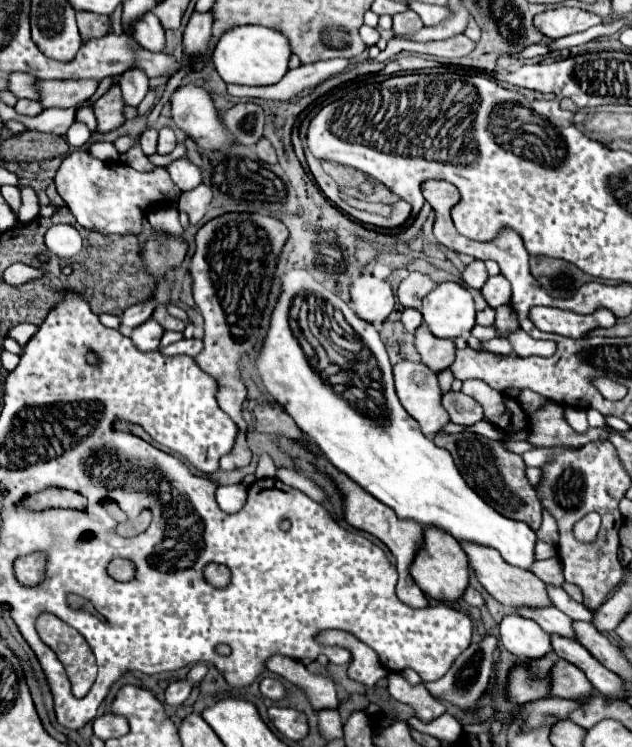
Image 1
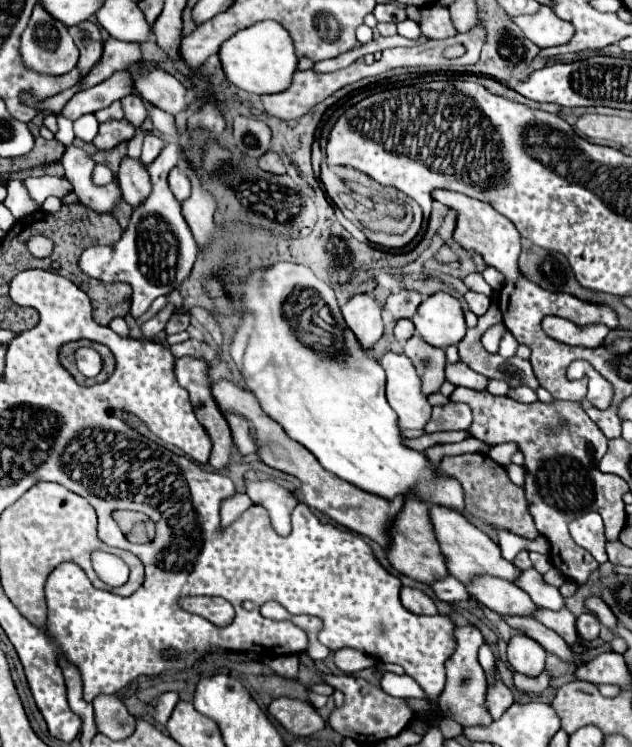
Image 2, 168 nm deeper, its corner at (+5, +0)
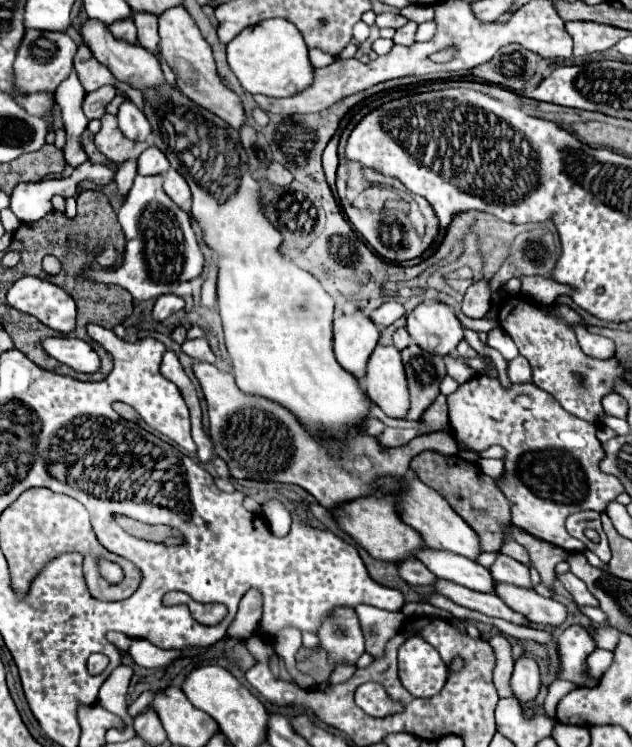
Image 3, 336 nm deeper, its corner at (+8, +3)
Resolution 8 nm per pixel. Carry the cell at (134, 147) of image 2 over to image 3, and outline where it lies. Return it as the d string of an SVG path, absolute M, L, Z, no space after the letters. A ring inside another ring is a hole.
M128 160L124 164L120 164L118 172L116 172L116 184L118 184L118 192L120 196L126 196L132 182L134 182L134 176L136 176L136 160Z

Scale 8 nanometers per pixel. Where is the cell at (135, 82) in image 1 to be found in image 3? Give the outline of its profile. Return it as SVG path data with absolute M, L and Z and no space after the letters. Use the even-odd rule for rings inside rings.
M124 100L116 116L118 116L118 122L120 122L120 130L124 132L126 138L146 140L146 136L150 134L150 122L146 122L144 112L134 102Z

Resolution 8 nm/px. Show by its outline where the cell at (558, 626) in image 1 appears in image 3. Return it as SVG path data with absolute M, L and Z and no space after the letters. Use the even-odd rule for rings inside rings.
M418 550L416 558L438 578L450 580L454 584L466 586L476 592L486 592L486 594L496 594L496 580L492 578L490 570L480 566L474 560L468 560L458 554L450 552L440 552L440 550Z

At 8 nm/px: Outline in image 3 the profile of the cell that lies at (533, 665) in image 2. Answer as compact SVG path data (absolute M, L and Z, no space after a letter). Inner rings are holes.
M520 656L514 664L514 674L512 674L512 690L514 696L524 704L536 698L540 690L540 670L534 658L530 656Z

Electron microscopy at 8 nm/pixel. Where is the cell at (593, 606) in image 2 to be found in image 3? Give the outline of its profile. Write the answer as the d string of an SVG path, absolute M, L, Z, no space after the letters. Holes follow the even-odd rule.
M566 572L566 574L562 574L562 576L556 576L562 584L564 584L564 588L572 594L572 598L574 598L574 602L578 604L578 606L592 606L592 608L598 608L600 604L598 604L598 600L590 594L590 590L586 588L586 584L580 580L580 578L576 578L572 572Z

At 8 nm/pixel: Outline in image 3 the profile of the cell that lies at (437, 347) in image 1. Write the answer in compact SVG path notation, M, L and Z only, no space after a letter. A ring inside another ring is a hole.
M410 344L406 350L402 350L402 362L404 362L408 388L410 388L410 402L412 402L410 414L406 418L418 420L422 412L440 394L438 386L446 376L444 360L442 356L424 352L418 344Z

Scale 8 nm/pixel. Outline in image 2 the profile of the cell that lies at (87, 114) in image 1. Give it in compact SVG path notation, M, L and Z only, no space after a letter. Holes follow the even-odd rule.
M115 101L115 103L113 103L113 105L109 105L107 109L103 109L101 113L95 113L95 117L99 119L99 123L109 121L109 119L123 119L123 109L121 103L119 103L119 101Z

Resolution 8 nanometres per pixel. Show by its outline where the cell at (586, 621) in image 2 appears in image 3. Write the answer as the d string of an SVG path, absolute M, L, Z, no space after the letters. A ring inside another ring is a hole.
M580 624L568 626L556 638L556 644L560 648L560 662L562 662L560 678L566 678L580 686L596 686L596 682L592 682L584 672L586 656L594 650L594 638L590 636L590 632Z

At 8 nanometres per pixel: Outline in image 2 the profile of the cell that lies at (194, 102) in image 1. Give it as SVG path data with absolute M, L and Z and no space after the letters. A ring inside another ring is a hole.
M131 63L127 71L133 77L135 91L141 95L141 99L149 101L151 105L177 115L179 111L187 109L187 99L185 99L185 85L177 81L171 73L163 71L161 67L149 69L149 73L141 69L141 63Z

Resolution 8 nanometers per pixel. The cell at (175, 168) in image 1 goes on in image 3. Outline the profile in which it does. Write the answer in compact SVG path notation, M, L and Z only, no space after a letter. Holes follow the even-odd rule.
M170 168L164 176L164 190L180 208L184 208L186 212L190 210L190 188L184 176L178 174L174 168Z

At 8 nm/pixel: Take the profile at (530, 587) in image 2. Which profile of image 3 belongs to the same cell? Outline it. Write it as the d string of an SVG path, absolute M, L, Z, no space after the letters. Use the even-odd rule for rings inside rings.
M504 554L498 556L498 560L490 568L490 572L496 582L506 582L506 584L512 584L518 588L532 588L528 566L516 562L514 558L508 558Z

